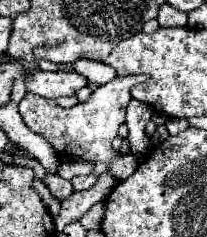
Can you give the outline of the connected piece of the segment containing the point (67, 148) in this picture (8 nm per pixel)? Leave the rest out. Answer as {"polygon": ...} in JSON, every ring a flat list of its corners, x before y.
{"polygon":[[115,77,113,81,109,81,109,83,101,85,101,87,97,87,85,103,77,103,73,109,63,109,63,107,59,107,53,99,43,99,41,95,35,95,35,93,25,93,25,97,23,97,21,103,19,103,19,113,21,113,21,117,23,117,23,123,25,123,33,133,45,137,45,139,53,145,53,149,55,149,57,153,67,155,67,157,81,157,81,159,85,159,85,161,89,161,89,163,93,163,93,165,97,165,97,163,107,163,107,169,111,171,113,179,119,179,119,181,121,181,121,179,127,179,129,175,133,175,133,171,137,169,139,161,137,161,137,157,131,155,131,153,119,155,119,153,111,147,111,141,117,137,117,129,119,129,119,125,125,121,125,107,127,107,127,103,129,103,129,99,131,99,131,93,129,93,129,91,131,91,133,85,137,85,137,83,141,83,141,81,143,81,141,77]]}

